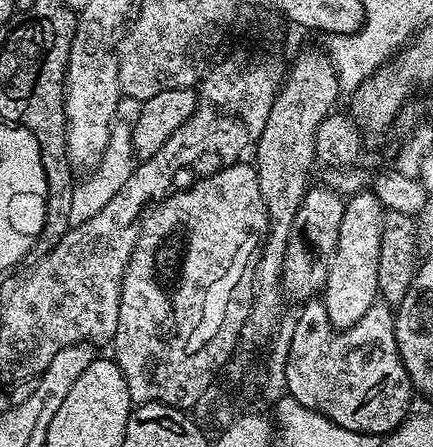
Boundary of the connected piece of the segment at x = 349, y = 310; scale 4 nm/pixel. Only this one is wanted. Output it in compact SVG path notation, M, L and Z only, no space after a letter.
M369 189L359 192L357 195L350 195L345 199L343 221L339 225L339 245L335 249L335 257L331 261L331 273L327 273L327 281L323 292L327 317L336 330L345 331L351 325L355 325L355 321L360 321L363 313L367 313L367 309L371 309L371 305L378 302L379 245L383 237L385 212L386 208L382 207L379 197Z

